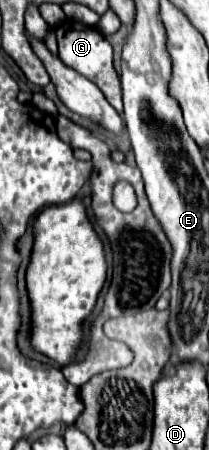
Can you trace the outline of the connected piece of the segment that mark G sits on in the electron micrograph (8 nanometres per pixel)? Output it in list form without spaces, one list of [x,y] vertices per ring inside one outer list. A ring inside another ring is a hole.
[[[62,22],[60,26],[54,28],[56,40],[58,40],[58,56],[60,60],[98,84],[98,88],[104,92],[106,100],[114,106],[118,114],[122,114],[122,96],[120,96],[120,78],[118,72],[112,64],[112,44],[104,38],[102,32],[98,32],[92,26],[84,26],[80,22]]]

